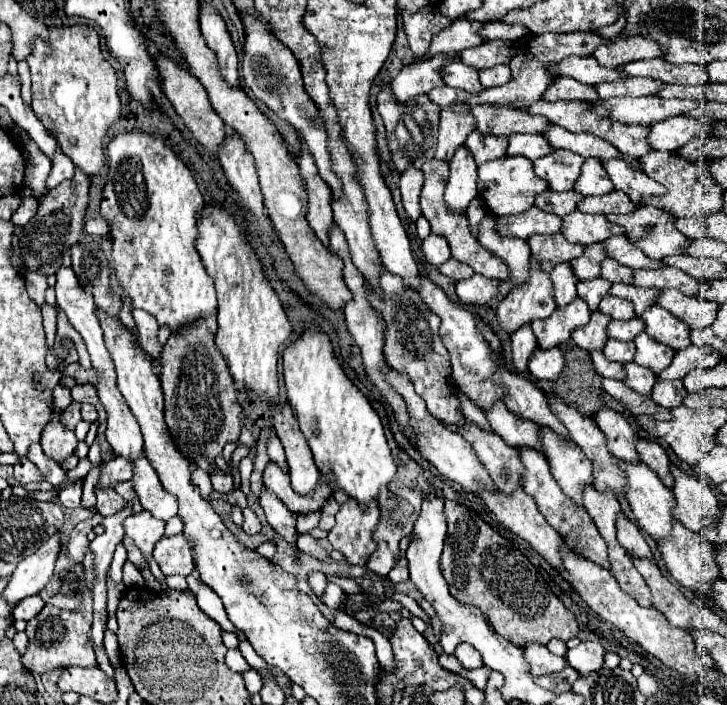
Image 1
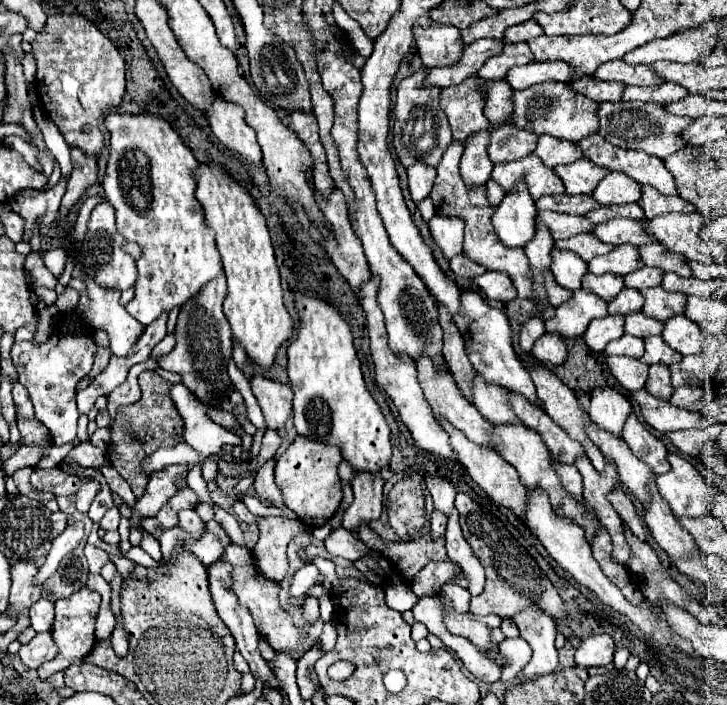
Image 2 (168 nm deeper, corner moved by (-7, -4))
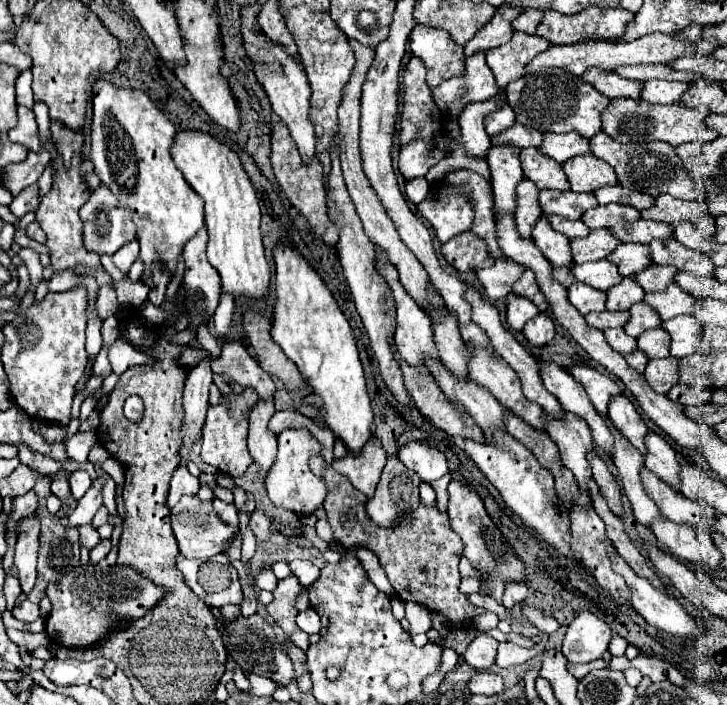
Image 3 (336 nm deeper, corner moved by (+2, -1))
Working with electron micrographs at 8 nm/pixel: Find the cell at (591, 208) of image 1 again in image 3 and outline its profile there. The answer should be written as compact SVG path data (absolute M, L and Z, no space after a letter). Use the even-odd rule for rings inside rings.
M610 203L610 205L598 205L582 215L582 221L590 229L602 229L602 227L614 227L616 223L632 223L640 219L640 211L632 209L628 205Z

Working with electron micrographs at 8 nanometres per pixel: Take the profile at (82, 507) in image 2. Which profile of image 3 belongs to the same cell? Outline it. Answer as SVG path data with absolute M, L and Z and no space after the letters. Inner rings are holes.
M74 471L70 475L70 489L72 489L74 499L82 499L82 495L88 491L90 485L92 485L92 481L86 471Z

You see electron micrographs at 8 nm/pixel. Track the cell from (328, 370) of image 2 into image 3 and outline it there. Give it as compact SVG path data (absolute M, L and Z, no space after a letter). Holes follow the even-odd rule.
M278 241L274 245L276 261L276 299L272 341L282 347L286 357L294 361L310 383L314 393L308 403L322 407L324 423L340 437L348 451L358 453L372 437L372 407L366 393L366 381L352 327L340 311L332 291L310 263L292 245Z

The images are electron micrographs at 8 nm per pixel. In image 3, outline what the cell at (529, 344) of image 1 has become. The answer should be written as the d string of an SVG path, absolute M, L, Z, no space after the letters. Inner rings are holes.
M510 293L506 297L506 307L508 307L508 313L506 313L506 321L508 325L514 329L514 331L522 331L524 323L532 317L538 315L538 309L536 305L532 305L532 301L528 301L526 297L520 297L516 293Z

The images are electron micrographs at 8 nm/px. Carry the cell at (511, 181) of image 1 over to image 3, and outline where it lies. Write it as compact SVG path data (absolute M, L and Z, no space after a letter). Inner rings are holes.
M536 147L522 149L520 161L522 161L524 177L534 181L538 189L558 189L558 191L570 189L562 165L548 159L548 155L544 155L540 149Z

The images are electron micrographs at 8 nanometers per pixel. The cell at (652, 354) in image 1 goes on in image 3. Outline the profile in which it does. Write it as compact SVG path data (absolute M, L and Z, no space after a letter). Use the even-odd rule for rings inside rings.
M662 327L648 329L638 337L638 349L644 351L650 359L668 357L670 355L670 337L668 331Z

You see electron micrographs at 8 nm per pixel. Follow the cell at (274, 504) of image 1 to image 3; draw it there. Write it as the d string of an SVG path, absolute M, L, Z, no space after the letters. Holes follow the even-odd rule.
M264 399L256 403L250 413L250 431L248 431L248 449L258 465L260 473L266 477L272 461L276 459L276 435L268 431L268 421L274 415L274 399Z

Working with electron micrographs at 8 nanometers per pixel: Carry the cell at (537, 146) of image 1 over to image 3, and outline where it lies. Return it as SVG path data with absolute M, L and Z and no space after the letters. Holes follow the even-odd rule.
M548 133L548 135L544 135L544 143L542 143L540 151L558 163L566 163L568 159L572 159L576 155L588 155L590 139L580 137L578 133L568 133L568 135Z

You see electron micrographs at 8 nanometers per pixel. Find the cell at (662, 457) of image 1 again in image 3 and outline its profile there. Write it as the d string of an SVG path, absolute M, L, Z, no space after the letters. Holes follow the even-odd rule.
M616 395L612 397L610 405L608 405L608 417L612 419L614 427L640 451L646 453L644 447L644 437L648 433L646 423L642 421L642 417L638 415L638 411L634 409L632 401L624 395Z

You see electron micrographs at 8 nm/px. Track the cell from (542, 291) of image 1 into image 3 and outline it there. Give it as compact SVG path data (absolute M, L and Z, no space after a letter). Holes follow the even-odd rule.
M522 179L516 185L516 225L522 237L530 237L532 229L538 221L538 217L542 215L540 203L538 203L538 193L540 189L536 189L536 185L532 185L532 181Z

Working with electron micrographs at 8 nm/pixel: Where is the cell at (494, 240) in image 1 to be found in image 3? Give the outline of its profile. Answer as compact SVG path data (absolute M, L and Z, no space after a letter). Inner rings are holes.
M492 145L488 149L488 165L492 171L492 189L498 213L516 211L516 185L524 177L520 167L520 147L516 145Z

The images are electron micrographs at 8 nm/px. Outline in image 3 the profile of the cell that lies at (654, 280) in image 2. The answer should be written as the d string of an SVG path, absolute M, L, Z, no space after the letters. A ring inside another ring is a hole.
M650 265L648 269L644 269L642 273L636 273L634 279L640 283L640 287L646 293L652 291L664 291L670 283L674 283L674 275L676 275L676 267L660 267L660 265Z

